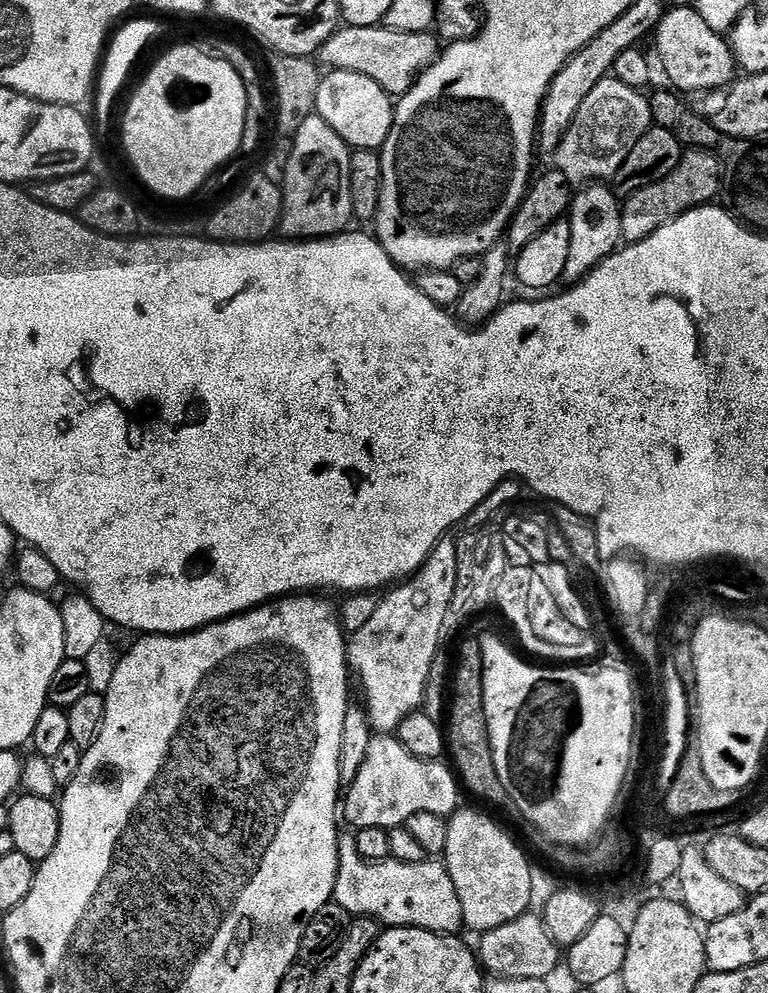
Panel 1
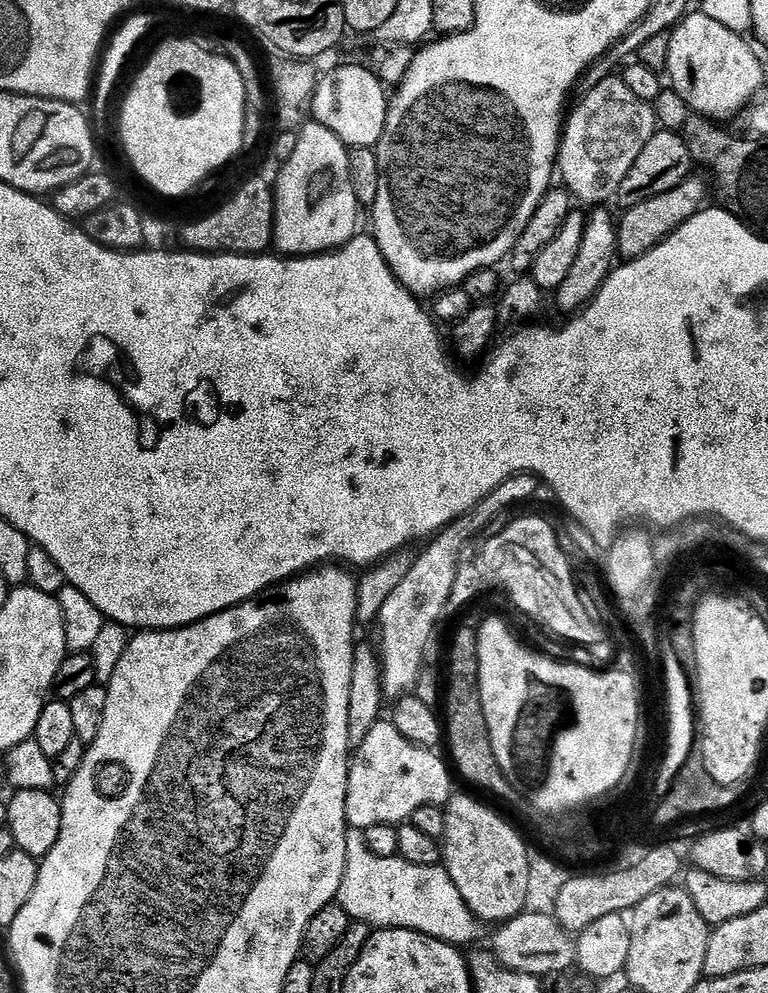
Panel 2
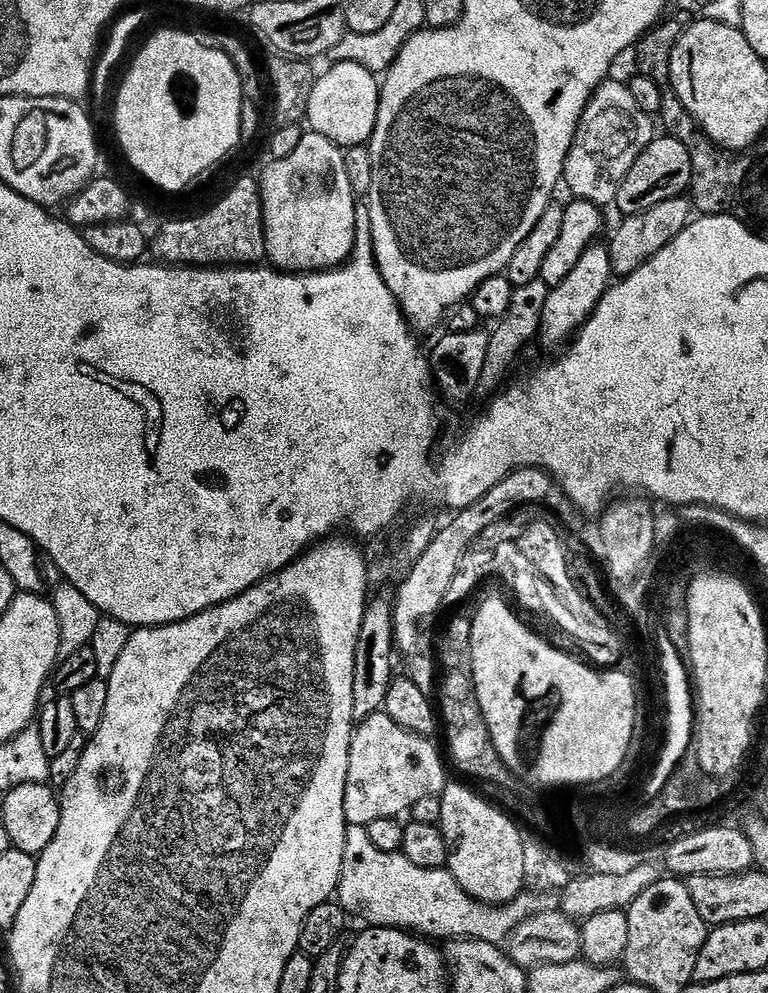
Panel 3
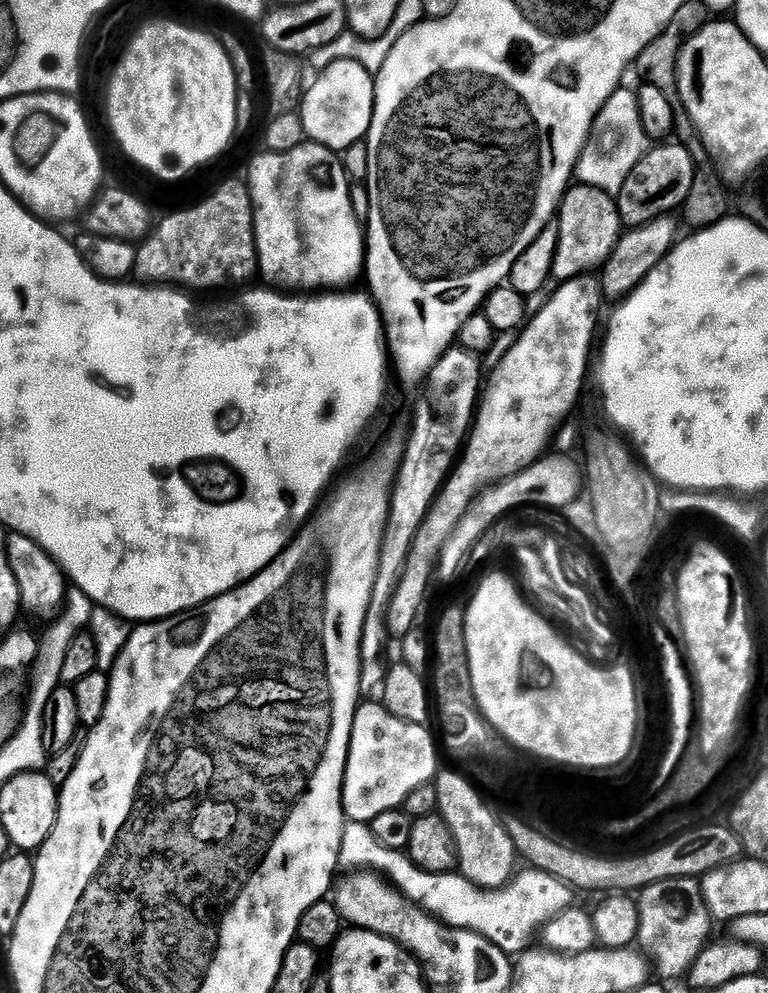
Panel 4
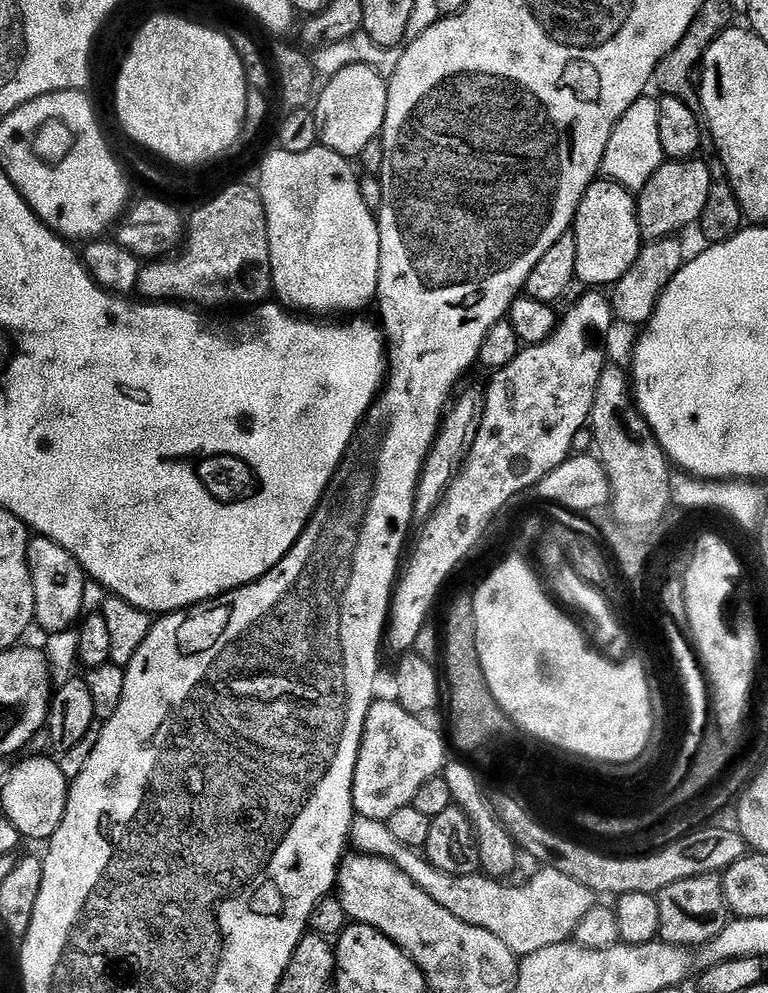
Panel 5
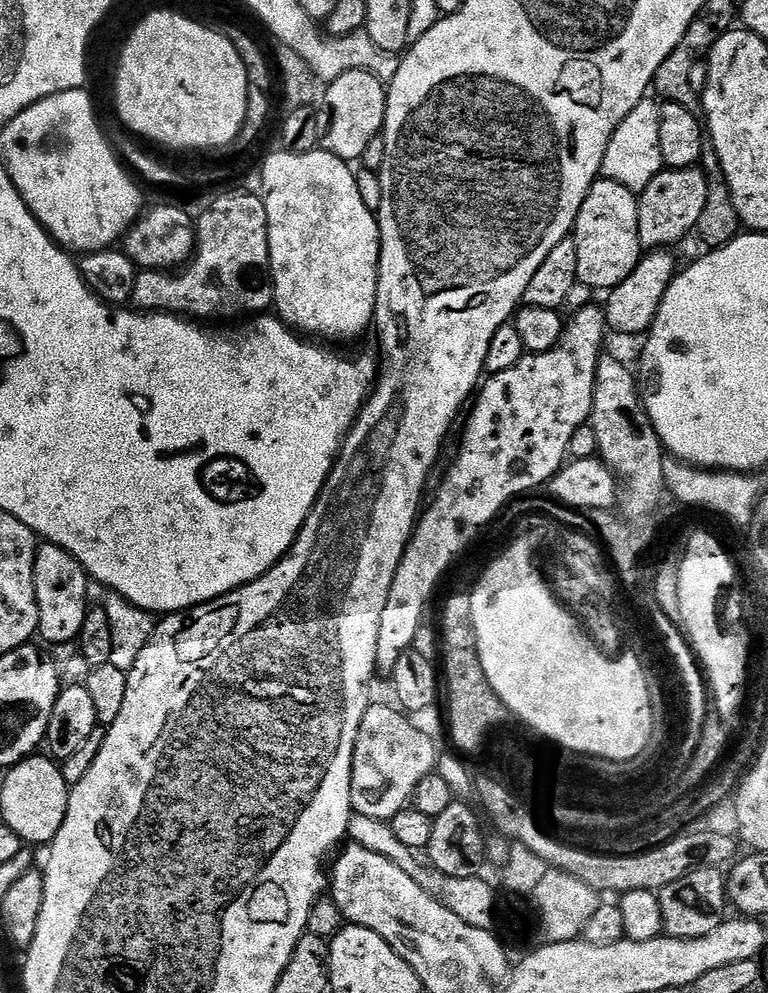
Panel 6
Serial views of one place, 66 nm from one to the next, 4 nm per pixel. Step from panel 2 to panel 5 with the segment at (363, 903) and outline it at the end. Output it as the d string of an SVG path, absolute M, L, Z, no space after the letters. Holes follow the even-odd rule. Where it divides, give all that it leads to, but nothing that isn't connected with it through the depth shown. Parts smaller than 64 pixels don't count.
M356 816L350 829L351 839L361 853L388 860L399 868L411 883L416 884L435 904L441 904L454 918L482 930L490 930L518 958L534 954L552 944L567 939L573 928L593 911L594 893L589 888L566 878L558 870L547 866L541 867L525 884L517 888L503 888L499 879L489 879L484 874L478 876L448 876L429 864L419 851L399 845L390 836L385 821L371 820L365 816Z

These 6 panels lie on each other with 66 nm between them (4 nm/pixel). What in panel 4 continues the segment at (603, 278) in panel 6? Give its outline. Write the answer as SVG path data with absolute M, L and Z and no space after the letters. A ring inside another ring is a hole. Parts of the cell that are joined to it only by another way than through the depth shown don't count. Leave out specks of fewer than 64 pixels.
M577 183L564 194L558 213L558 227L560 241L556 243L551 279L563 282L591 273L596 267L599 269L604 266L611 258L622 237L620 205L613 193Z

